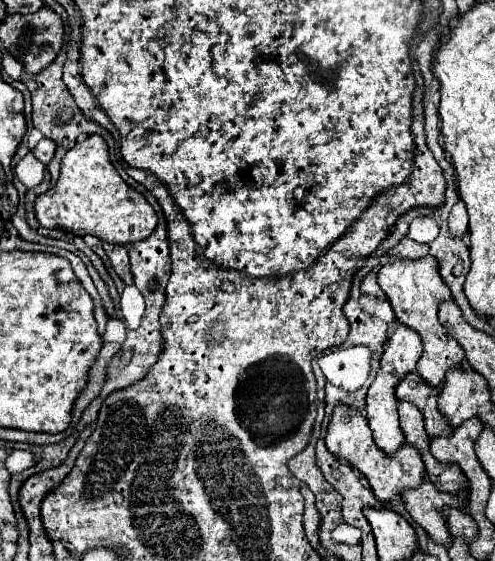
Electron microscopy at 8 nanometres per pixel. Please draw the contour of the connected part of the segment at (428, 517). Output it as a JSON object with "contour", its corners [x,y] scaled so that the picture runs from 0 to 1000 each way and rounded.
{"contour":[[[855,857],[842,872],[822,872],[810,879],[814,893],[818,893],[818,907],[822,914],[834,922],[834,929],[842,936],[851,936],[867,957],[883,968],[907,968],[911,954],[899,932],[899,922],[891,914],[895,900],[911,900],[911,904],[927,904],[927,889],[923,882],[911,879],[895,879],[887,872],[879,872],[879,865],[871,865],[871,857]]]}

